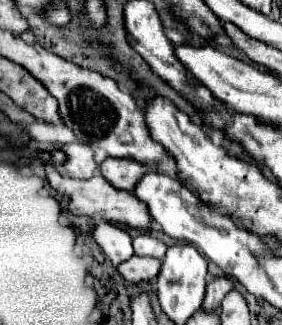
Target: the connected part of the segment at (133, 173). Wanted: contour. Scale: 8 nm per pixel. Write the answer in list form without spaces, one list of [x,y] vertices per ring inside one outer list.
[[[108,157],[106,161],[100,163],[100,173],[104,175],[104,179],[108,183],[112,183],[116,189],[124,189],[124,191],[132,191],[136,187],[136,181],[140,181],[140,177],[144,173],[154,173],[156,169],[150,165],[144,165],[136,159],[116,159],[116,157]]]

